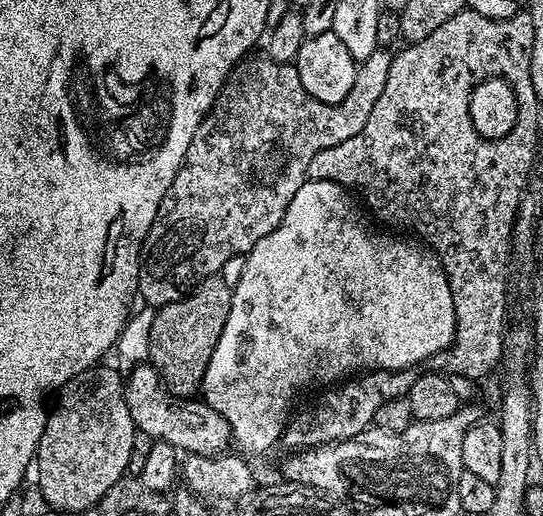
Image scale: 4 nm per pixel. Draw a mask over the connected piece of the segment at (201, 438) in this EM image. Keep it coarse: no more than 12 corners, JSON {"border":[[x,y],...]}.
{"border":[[146,362],[128,369],[131,422],[172,448],[215,456],[227,422],[176,396]]}

